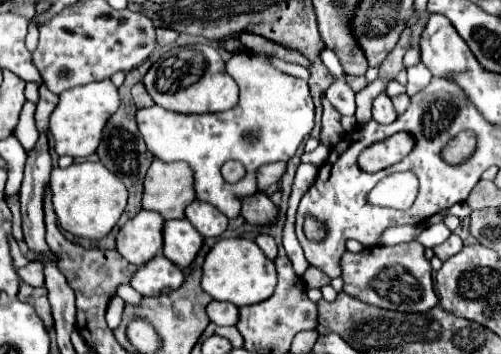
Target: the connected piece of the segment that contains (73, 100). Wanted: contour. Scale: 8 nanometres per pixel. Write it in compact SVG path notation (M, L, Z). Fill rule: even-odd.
M111 80L107 82L91 82L87 86L77 86L75 90L65 90L59 96L59 104L51 114L49 132L55 138L55 152L59 156L85 158L95 152L101 140L103 126L111 114L119 108L119 94Z

